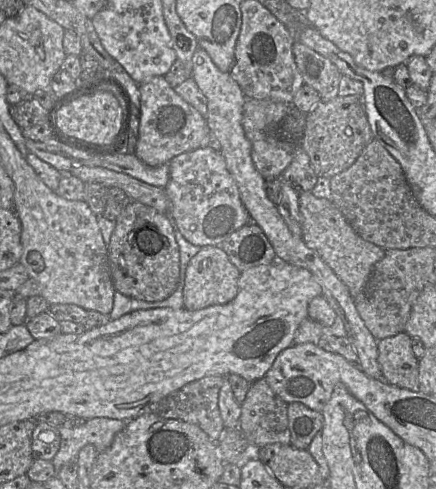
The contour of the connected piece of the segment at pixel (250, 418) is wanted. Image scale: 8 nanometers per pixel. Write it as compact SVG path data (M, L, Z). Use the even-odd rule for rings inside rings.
M264 377L250 384L241 403L238 427L252 450L275 443L291 444L287 403L273 392Z

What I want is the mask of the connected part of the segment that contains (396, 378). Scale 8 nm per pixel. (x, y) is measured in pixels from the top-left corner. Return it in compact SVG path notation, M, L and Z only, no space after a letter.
M406 332L378 341L378 363L382 379L387 383L412 391L418 390L418 362Z

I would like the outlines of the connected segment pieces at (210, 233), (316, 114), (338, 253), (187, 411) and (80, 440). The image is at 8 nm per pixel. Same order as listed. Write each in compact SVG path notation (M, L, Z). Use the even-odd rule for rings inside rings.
M216 145L184 152L169 162L170 178L165 187L169 213L175 228L193 245L220 246L232 233L250 223L236 182Z
M337 96L329 101L320 101L306 114L306 126L300 146L309 156L312 168L318 177L332 178L348 169L360 156L373 138L362 96Z
M311 191L302 192L299 206L303 241L330 266L355 298L365 290L374 265L384 257L386 249L363 239L329 199L316 197Z
M224 376L203 377L152 403L147 407L147 411L165 419L176 419L194 424L217 443L225 429L218 406L219 391L223 383Z
M97 417L83 421L75 427L60 426L60 447L51 460L57 472L65 464L76 462L79 451L86 445L93 445L98 453L105 451L113 442L114 437L125 427L126 421Z

